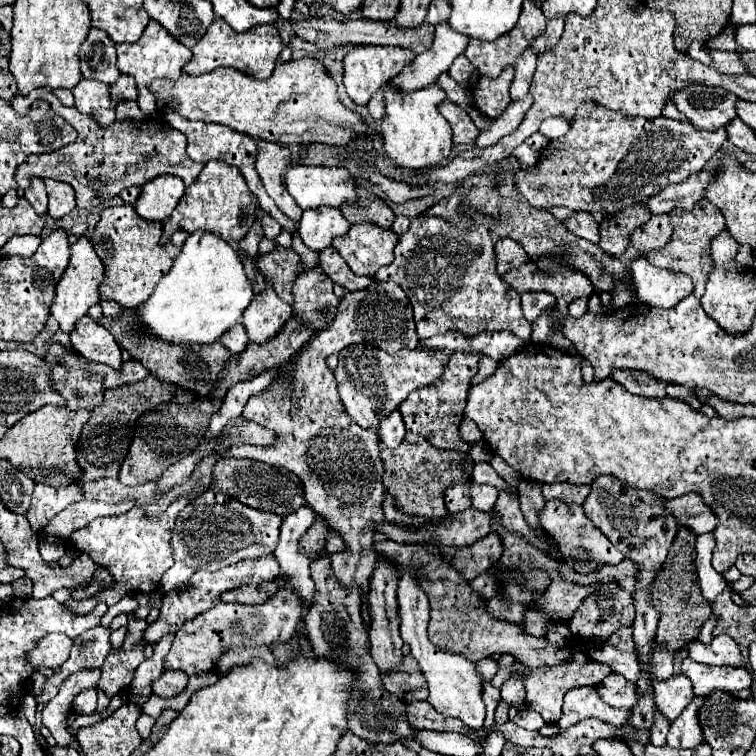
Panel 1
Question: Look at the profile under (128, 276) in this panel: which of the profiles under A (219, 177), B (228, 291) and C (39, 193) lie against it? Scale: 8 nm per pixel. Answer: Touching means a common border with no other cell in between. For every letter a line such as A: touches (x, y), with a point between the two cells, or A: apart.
A: touches (171, 234)
B: touches (164, 273)
C: apart

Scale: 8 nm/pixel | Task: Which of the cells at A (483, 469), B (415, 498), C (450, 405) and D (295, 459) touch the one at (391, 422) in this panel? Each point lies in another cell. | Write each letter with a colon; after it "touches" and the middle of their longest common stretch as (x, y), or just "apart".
A: apart
B: touches (398, 445)
C: touches (402, 419)
D: touches (379, 441)

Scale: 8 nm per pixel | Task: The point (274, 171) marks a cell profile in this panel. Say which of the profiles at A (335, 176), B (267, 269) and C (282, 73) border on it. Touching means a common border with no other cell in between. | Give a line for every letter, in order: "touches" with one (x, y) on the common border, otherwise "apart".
A: touches (289, 192)
B: apart
C: touches (272, 142)

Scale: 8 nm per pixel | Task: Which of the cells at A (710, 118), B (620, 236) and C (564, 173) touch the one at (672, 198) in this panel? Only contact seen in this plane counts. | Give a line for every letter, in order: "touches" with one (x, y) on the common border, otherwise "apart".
A: apart
B: touches (648, 208)
C: touches (674, 183)

